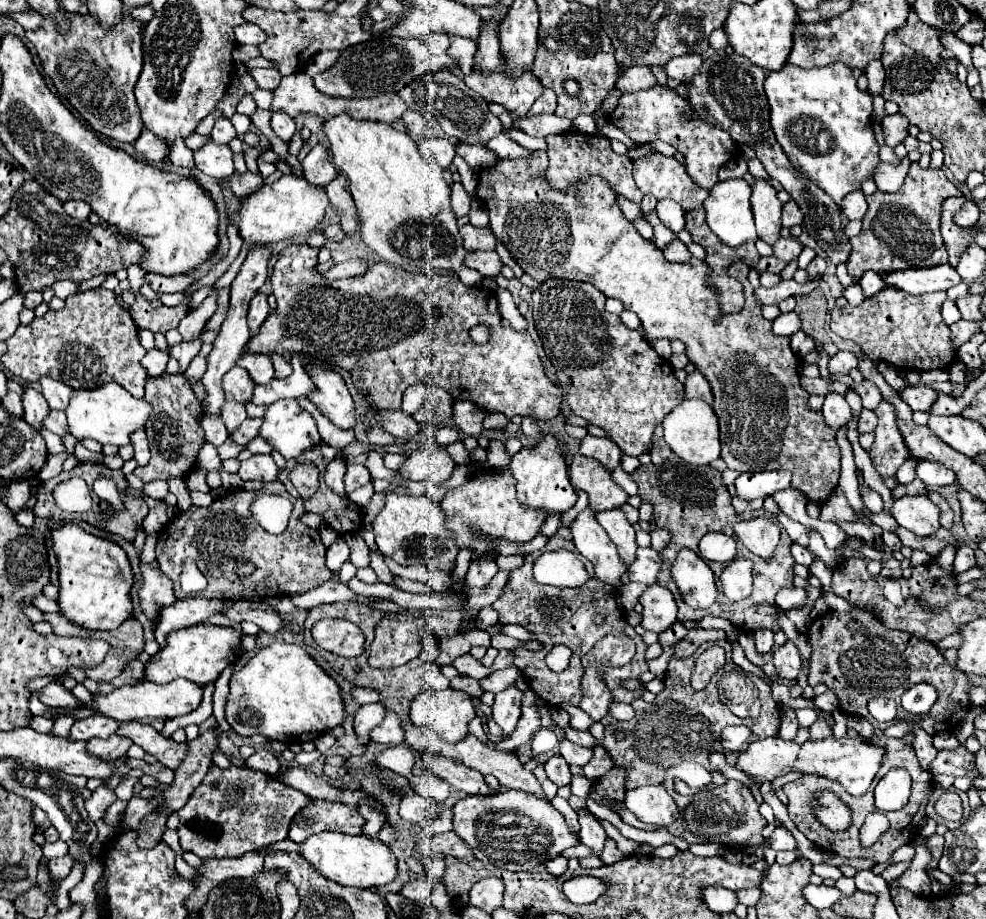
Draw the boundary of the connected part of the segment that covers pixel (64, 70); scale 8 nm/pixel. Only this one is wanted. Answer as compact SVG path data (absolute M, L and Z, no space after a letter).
M69 13L69 17L73 31L67 37L57 33L49 17L45 17L39 29L27 31L25 37L37 47L45 73L53 79L57 91L97 133L115 141L135 143L143 131L139 107L133 99L133 89L143 65L143 23L135 21L131 15L125 15L119 25L115 25L111 31L105 31L91 15L81 17L79 13Z

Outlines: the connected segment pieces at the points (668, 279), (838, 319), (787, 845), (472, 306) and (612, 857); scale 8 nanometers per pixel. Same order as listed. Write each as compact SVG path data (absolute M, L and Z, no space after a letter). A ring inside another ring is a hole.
M535 151L529 159L499 159L497 165L495 165L495 171L497 175L491 175L489 171L483 171L479 175L479 185L477 185L477 195L481 201L485 201L485 207L489 211L489 219L491 219L491 229L495 233L495 237L509 249L511 257L521 265L521 269L525 273L529 273L535 281L545 281L545 279L575 279L575 281L587 281L591 285L595 285L605 297L613 297L613 299L619 299L625 309L631 309L633 313L639 315L641 319L641 327L647 335L647 339L679 339L685 343L687 347L687 357L689 361L709 379L711 387L713 387L713 395L715 395L715 401L713 401L713 409L715 409L715 415L719 417L719 429L721 429L721 459L727 463L729 469L735 469L735 471L759 471L759 469L789 469L793 473L793 479L791 479L791 487L793 489L799 489L805 493L805 497L813 503L825 503L825 499L833 493L835 489L835 483L839 479L839 471L841 471L841 465L839 465L839 459L841 459L841 453L839 453L839 447L835 443L835 431L825 423L825 417L823 417L823 411L813 411L807 401L809 401L809 393L801 387L799 383L799 357L795 357L795 353L791 351L791 337L781 337L781 335L775 335L771 331L771 323L773 321L767 321L763 315L761 315L761 305L757 303L755 299L755 293L753 293L753 287L751 283L747 281L747 273L749 273L749 267L745 263L733 263L727 273L729 277L735 277L743 283L745 287L745 307L741 309L741 313L723 313L719 309L719 303L717 303L717 291L713 287L709 287L707 279L709 279L709 265L705 261L699 261L699 259L691 259L689 263L671 263L663 257L661 249L655 247L655 243L643 239L637 229L633 227L631 221L625 219L625 215L621 213L621 209L617 207L615 203L615 191L603 181L603 179L597 179L597 177L585 177L581 179L581 183L577 183L577 187L571 187L567 191L557 191L553 189L547 181L545 181L545 169L547 169L547 153L545 151Z
M885 287L857 307L835 307L831 311L831 331L857 343L873 362L885 361L899 371L949 369L957 359L957 351L951 341L951 329L941 319L945 299L945 293L905 295L905 291Z
M777 827L777 829L773 831L773 835L771 835L771 847L773 847L775 851L791 851L791 853L795 853L797 857L801 857L801 853L799 853L799 849L797 849L795 837L793 837L791 831L785 829L785 827Z
M289 245L279 253L273 269L271 285L277 297L277 309L269 313L259 333L249 339L243 353L277 353L313 359L319 367L341 367L351 375L357 391L377 409L397 411L403 393L417 381L443 387L453 401L471 401L485 413L505 413L507 419L515 415L533 419L553 419L559 415L563 389L547 379L543 373L537 345L527 331L517 333L511 327L501 327L497 311L497 297L491 289L479 285L465 285L457 275L447 281L447 275L425 275L397 269L389 263L373 263L371 269L353 279L329 281L317 271L317 247ZM477 323L491 325L491 339L487 345L475 345L469 339L469 327Z
M607 837L605 847L603 847L601 855L597 855L597 857L599 857L605 865L609 865L609 863L617 863L617 861L625 859L625 855L617 849L617 843L613 843L613 839L611 839L611 837Z

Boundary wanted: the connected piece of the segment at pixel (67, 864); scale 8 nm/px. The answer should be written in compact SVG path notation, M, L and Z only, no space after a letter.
M65 855L63 859L51 859L51 861L49 861L51 873L53 873L55 877L59 877L59 879L65 879L65 877L69 875L71 867L73 867L73 859L69 859L69 855Z

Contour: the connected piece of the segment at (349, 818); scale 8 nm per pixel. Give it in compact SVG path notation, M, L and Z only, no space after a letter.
M313 801L305 809L297 813L291 823L289 839L303 843L309 835L321 831L337 831L347 835L361 835L365 819L351 805L329 803L329 801Z

